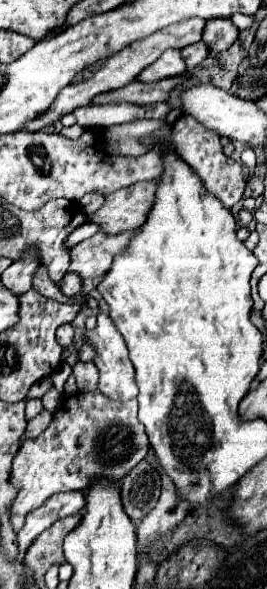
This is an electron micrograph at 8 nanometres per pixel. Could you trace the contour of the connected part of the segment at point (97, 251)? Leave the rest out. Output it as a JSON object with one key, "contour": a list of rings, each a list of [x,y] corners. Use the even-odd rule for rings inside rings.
{"contour":[[[131,230],[119,236],[105,236],[103,232],[97,232],[95,236],[79,242],[71,248],[69,272],[79,274],[83,280],[105,276],[113,264],[113,258],[125,250],[131,234]]]}

